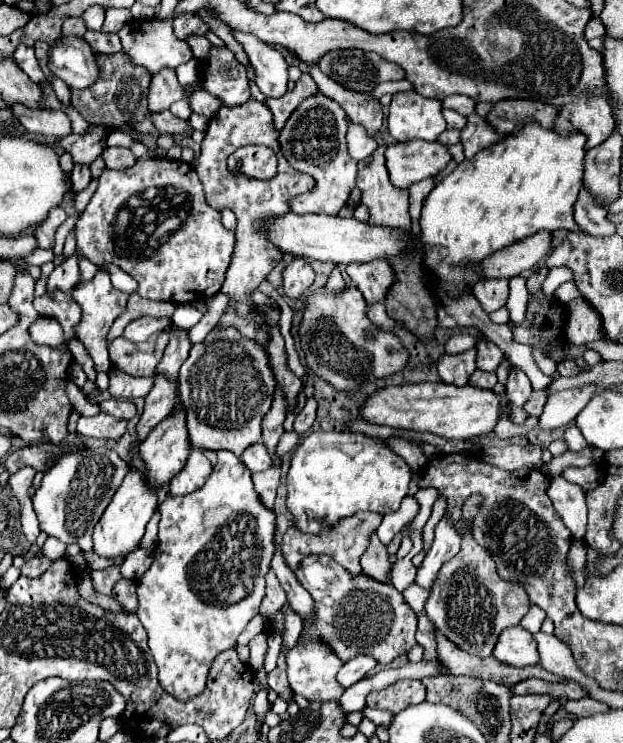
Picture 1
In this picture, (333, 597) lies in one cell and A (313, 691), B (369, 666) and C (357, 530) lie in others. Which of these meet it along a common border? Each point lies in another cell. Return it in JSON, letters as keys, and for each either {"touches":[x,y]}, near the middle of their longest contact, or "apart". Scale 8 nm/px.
{"A":{"touches":[331,646]},"B":{"touches":[367,654]},"C":{"touches":[333,560]}}

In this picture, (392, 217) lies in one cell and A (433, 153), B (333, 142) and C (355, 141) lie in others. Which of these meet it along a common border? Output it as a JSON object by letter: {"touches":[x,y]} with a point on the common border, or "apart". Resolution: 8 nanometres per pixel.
{"A":{"touches":[388,170]},"B":{"touches":[356,173]},"C":{"touches":[369,158]}}

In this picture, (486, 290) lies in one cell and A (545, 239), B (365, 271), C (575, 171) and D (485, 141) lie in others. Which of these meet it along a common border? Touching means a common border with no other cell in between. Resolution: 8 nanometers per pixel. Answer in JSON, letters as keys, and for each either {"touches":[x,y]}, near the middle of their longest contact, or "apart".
{"A":{"touches":[496,277]},"B":"apart","C":{"touches":[474,284]},"D":"apart"}

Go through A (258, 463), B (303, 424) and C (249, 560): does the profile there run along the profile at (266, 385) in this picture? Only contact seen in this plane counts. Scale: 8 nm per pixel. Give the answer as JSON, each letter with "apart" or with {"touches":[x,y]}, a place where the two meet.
{"A":{"touches":[249,446]},"B":"apart","C":{"touches":[230,451]}}

